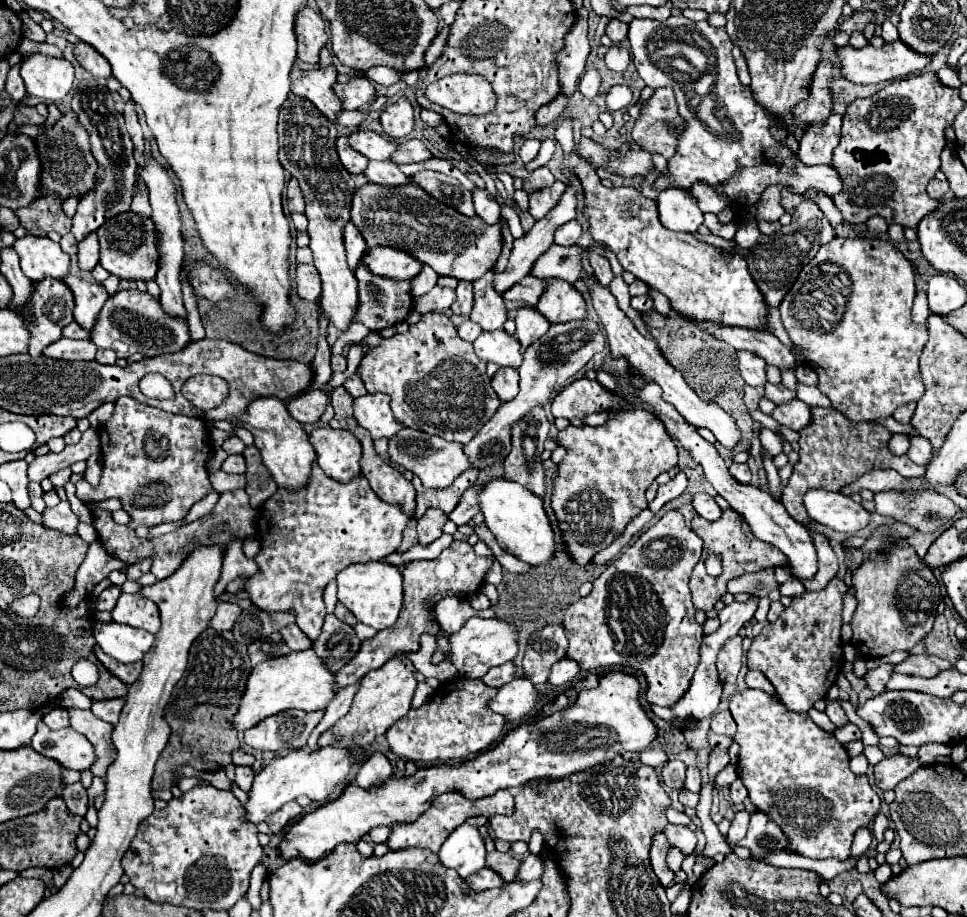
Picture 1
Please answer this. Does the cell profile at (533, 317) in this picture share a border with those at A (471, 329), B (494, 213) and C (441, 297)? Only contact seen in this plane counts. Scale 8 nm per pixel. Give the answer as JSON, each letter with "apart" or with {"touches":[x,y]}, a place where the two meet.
{"A":"apart","B":"apart","C":"apart"}

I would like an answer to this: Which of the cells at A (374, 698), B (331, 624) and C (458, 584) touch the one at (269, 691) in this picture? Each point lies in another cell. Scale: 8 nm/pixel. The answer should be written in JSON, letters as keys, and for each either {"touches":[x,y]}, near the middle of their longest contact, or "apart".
{"A":"apart","B":{"touches":[322,661]},"C":{"touches":[333,683]}}

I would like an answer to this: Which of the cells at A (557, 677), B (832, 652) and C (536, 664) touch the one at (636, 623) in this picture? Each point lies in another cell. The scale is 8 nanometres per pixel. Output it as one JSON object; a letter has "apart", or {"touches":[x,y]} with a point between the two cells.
{"A":{"touches":[575,663]},"B":"apart","C":{"touches":[567,639]}}

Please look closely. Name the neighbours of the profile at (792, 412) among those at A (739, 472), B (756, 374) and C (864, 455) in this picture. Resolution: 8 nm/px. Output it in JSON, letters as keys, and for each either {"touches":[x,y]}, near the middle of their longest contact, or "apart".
{"A":"apart","B":"apart","C":{"touches":[808,420]}}

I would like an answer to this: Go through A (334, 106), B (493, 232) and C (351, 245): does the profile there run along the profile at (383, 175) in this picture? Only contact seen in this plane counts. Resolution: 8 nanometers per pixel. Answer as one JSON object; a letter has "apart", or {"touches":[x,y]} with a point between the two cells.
{"A":"apart","B":{"touches":[388,185]},"C":"apart"}

